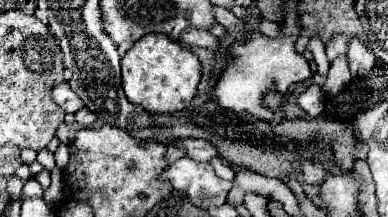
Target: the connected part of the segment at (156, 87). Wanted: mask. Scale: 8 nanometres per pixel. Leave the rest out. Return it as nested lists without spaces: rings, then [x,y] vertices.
[[[149,33],[141,37],[121,61],[121,85],[125,97],[133,105],[141,105],[149,113],[177,113],[183,111],[197,93],[201,79],[199,59],[163,33]]]

